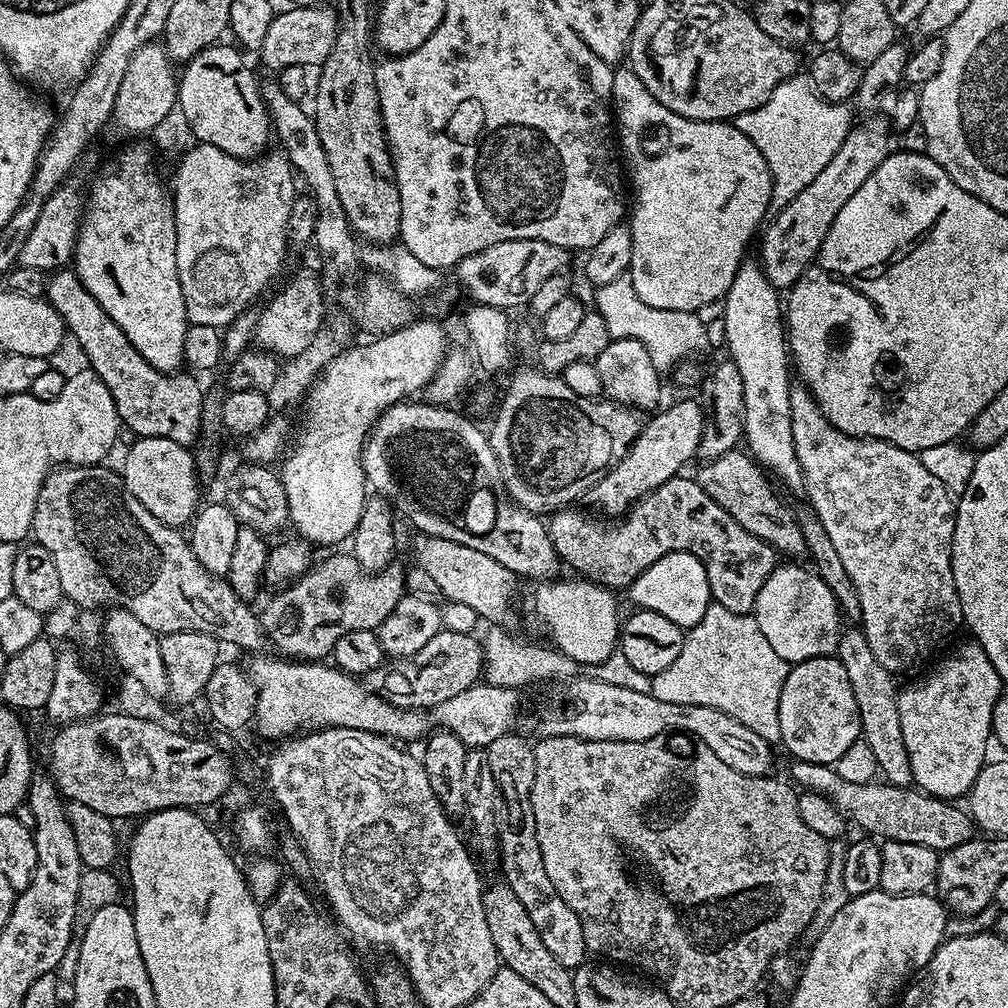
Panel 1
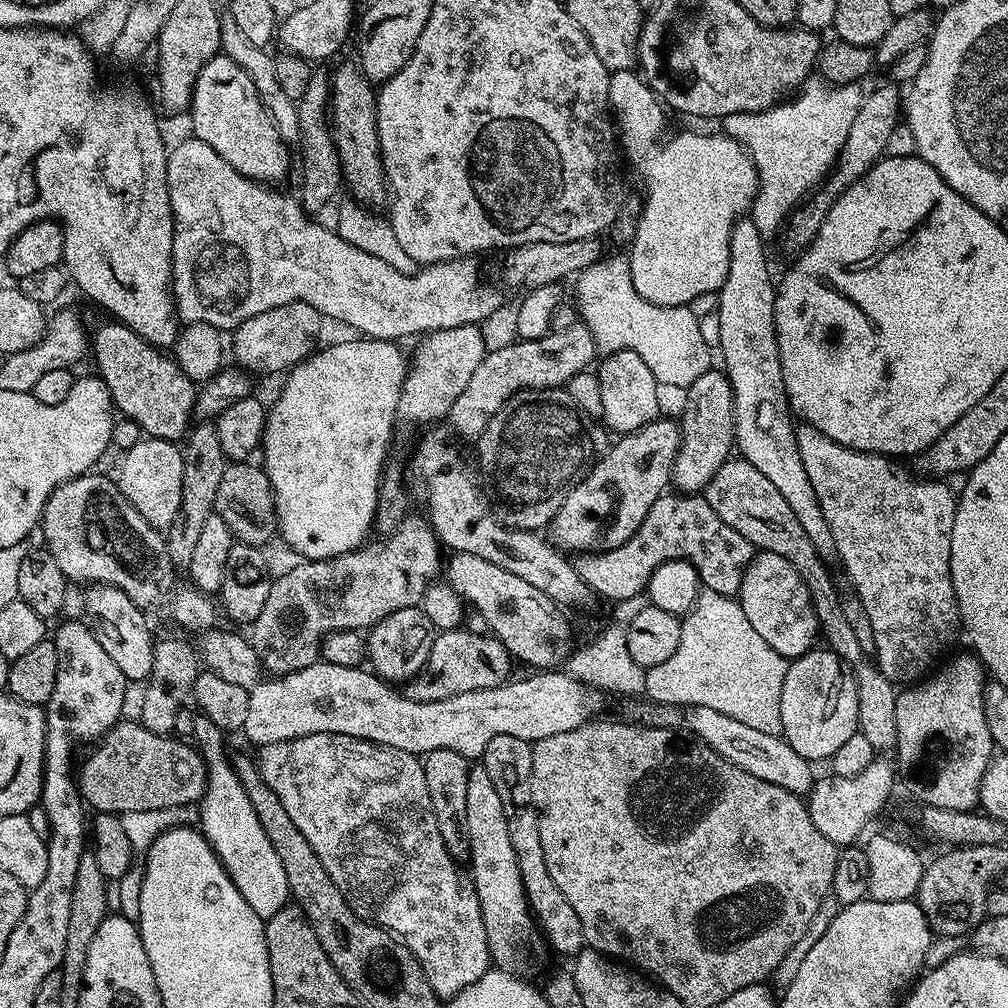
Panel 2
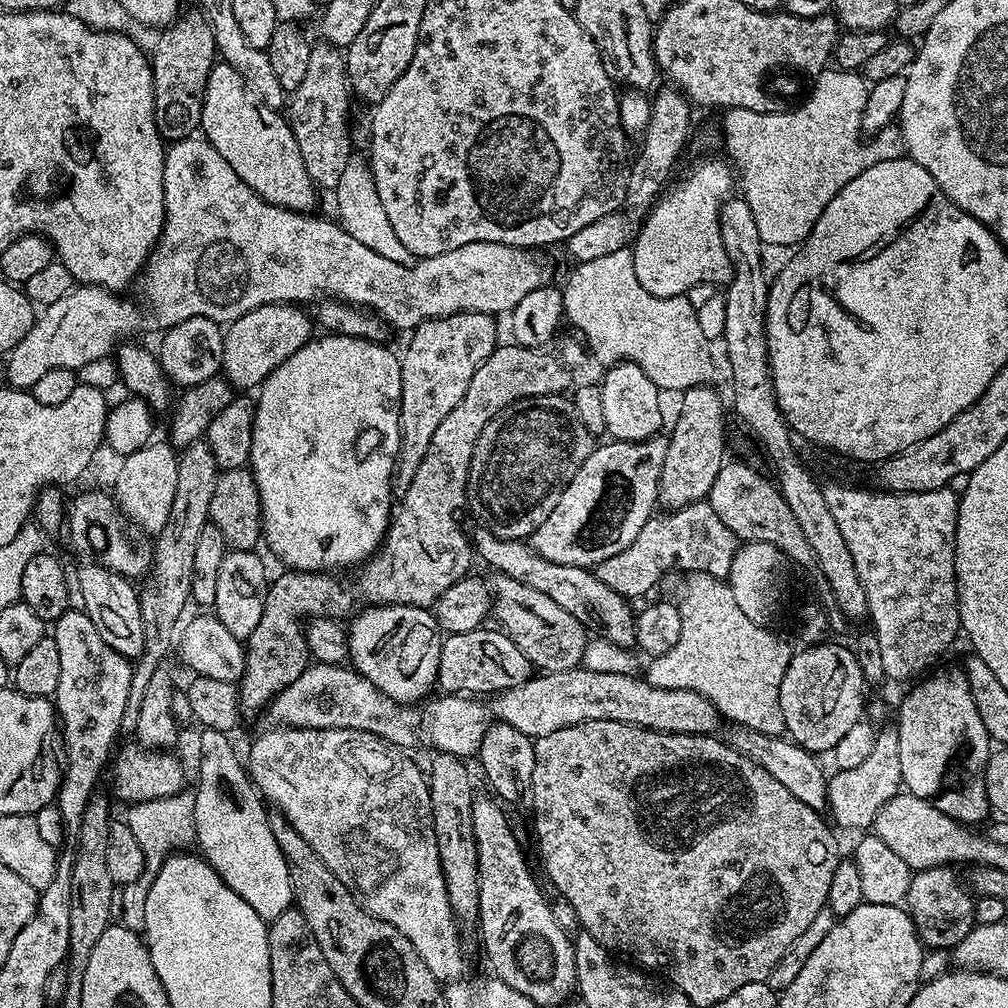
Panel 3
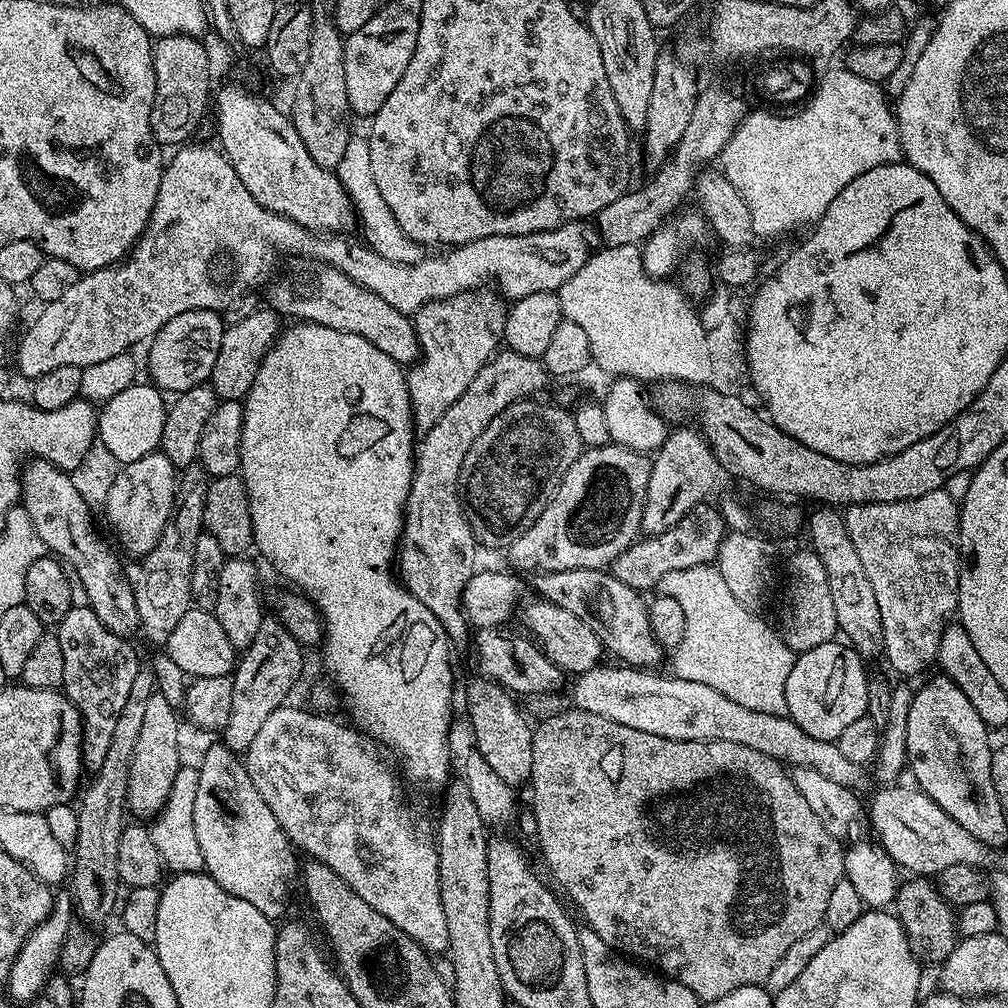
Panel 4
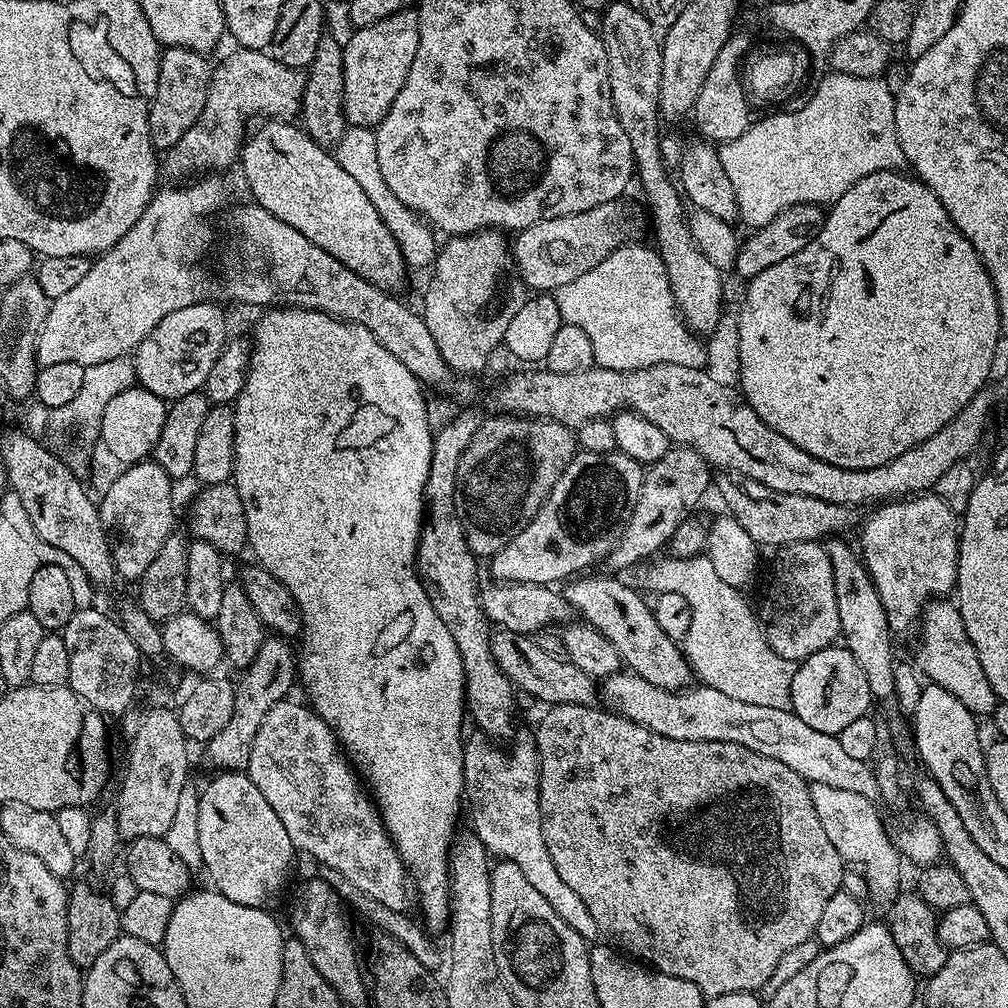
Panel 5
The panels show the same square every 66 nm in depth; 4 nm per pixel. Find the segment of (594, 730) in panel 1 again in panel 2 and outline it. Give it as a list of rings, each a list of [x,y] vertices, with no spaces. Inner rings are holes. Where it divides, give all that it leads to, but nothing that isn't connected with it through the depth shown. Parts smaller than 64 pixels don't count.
[[[649,703],[641,710],[640,716],[639,719],[649,727],[678,730],[686,726],[692,731],[689,733],[701,743],[708,744],[728,762],[734,763],[756,778],[773,782],[774,785],[790,790],[796,795],[807,795],[815,784],[816,774],[812,772],[811,761],[802,758],[781,735],[765,734],[762,730],[752,729],[751,726],[743,725],[728,714],[721,714],[708,706],[689,705],[683,708],[674,704]]]

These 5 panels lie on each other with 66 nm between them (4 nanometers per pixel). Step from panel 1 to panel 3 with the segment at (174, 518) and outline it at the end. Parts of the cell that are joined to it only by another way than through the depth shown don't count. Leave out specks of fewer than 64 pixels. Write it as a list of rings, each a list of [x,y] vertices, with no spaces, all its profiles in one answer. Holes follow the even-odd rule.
[[[148,443],[140,450],[119,461],[120,469],[116,472],[116,492],[114,499],[140,529],[149,534],[157,534],[164,527],[170,515],[170,506],[174,501],[174,490],[177,489],[178,452],[171,443]]]

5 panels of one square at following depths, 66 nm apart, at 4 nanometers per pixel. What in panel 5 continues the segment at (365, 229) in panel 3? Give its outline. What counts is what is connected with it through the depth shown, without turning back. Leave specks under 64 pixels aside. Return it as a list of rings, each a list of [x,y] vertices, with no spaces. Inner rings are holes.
[[[348,126],[337,143],[334,145],[334,155],[338,166],[342,166],[342,170],[346,170],[346,174],[358,182],[358,186],[366,193],[366,198],[373,203],[380,216],[382,222],[388,228],[390,234],[397,242],[404,255],[405,263],[409,269],[424,268],[435,261],[438,251],[438,240],[434,235],[433,229],[416,213],[411,212],[406,205],[398,202],[398,198],[390,190],[390,186],[386,186],[386,180],[382,178],[382,172],[378,170],[378,150],[376,149],[376,134],[371,128],[354,128]]]

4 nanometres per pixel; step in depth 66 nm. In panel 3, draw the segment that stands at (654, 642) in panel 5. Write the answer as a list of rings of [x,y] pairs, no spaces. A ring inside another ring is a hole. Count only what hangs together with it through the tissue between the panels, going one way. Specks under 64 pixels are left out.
[[[483,526],[477,527],[476,540],[474,536],[474,548],[480,556],[495,570],[499,575],[514,578],[514,582],[522,582],[522,586],[530,586],[533,590],[539,590],[541,594],[546,594],[554,602],[558,602],[558,606],[562,606],[562,610],[567,610],[570,614],[574,614],[574,618],[578,618],[578,622],[582,622],[589,629],[595,630],[602,634],[603,639],[614,642],[623,648],[632,648],[636,643],[636,612],[631,608],[629,601],[622,594],[618,594],[618,590],[610,590],[610,586],[606,586],[606,582],[602,582],[596,577],[595,571],[579,568],[578,566],[570,566],[569,564],[559,564],[558,562],[550,562],[546,558],[542,558],[542,554],[538,554],[532,549],[531,543],[524,540],[503,540],[498,538],[488,528]]]

